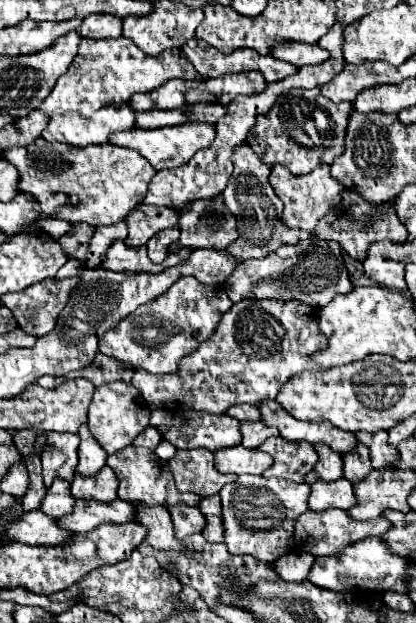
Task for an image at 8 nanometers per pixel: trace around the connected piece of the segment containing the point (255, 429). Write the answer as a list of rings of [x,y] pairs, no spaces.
[[[242,421],[240,429],[242,429],[242,445],[244,447],[250,447],[250,449],[260,447],[268,437],[280,435],[276,431],[276,427],[264,427],[264,423],[260,423],[260,421],[256,421],[256,423]]]

